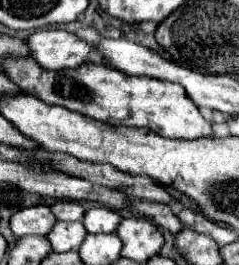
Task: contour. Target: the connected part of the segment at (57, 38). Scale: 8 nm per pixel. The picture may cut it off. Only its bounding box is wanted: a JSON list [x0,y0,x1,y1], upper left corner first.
[28,30,94,70]

